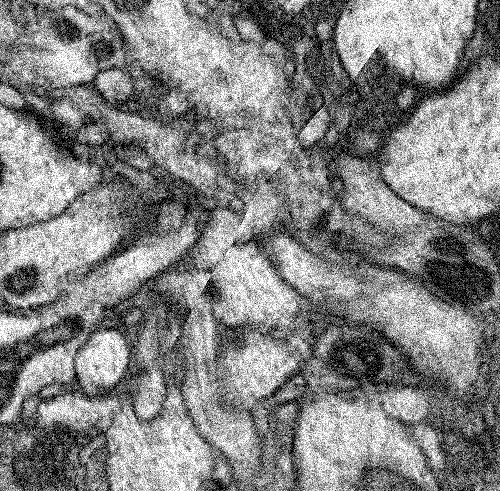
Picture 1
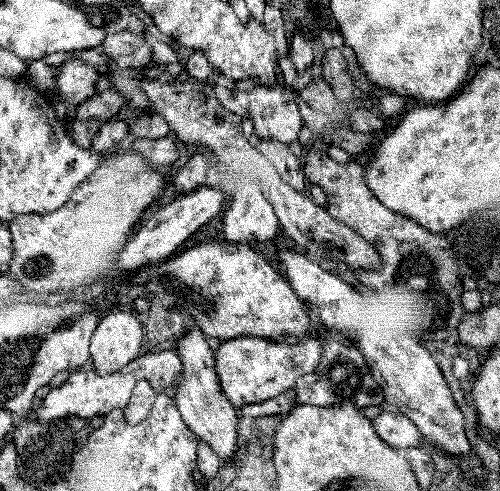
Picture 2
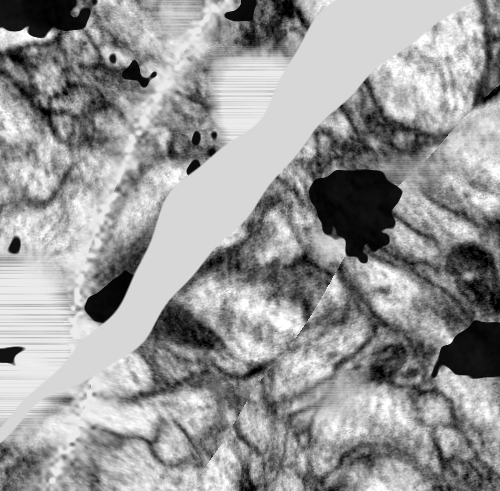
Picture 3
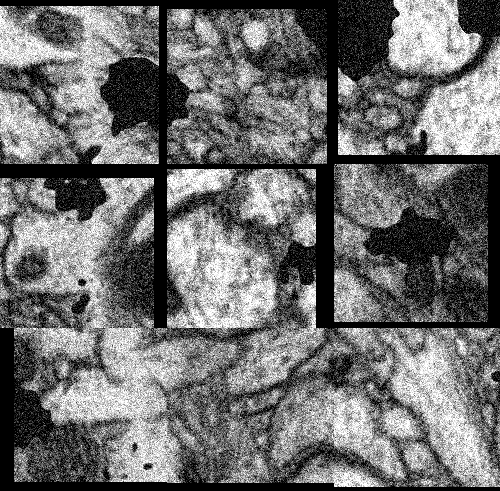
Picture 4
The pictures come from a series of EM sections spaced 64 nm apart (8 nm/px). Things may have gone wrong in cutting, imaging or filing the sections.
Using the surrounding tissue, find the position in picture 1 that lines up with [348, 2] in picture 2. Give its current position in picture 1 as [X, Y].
[347, 33]

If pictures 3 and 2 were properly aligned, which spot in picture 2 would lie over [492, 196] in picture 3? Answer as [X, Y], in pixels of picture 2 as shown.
[450, 199]

